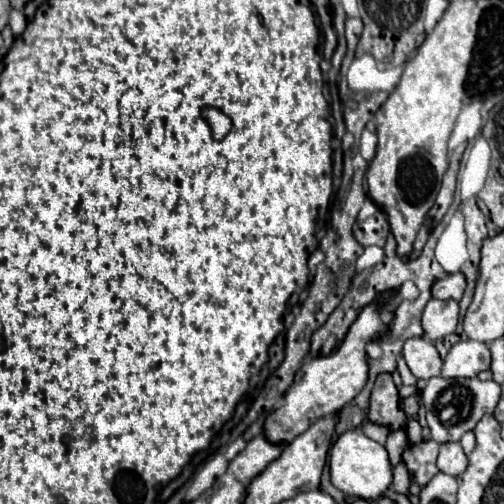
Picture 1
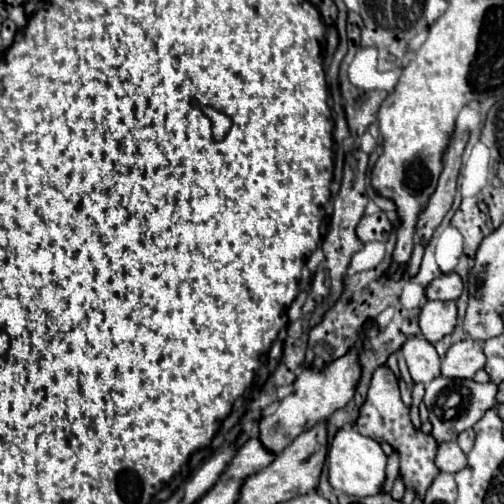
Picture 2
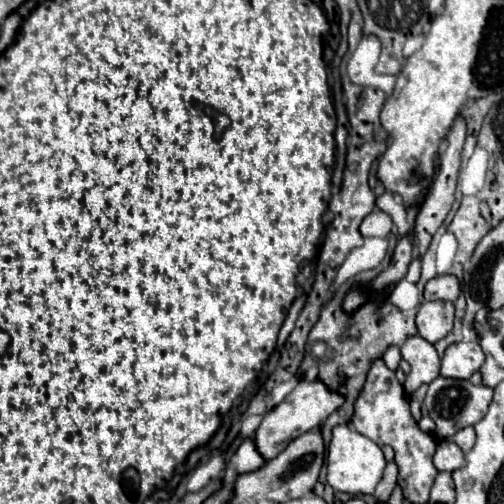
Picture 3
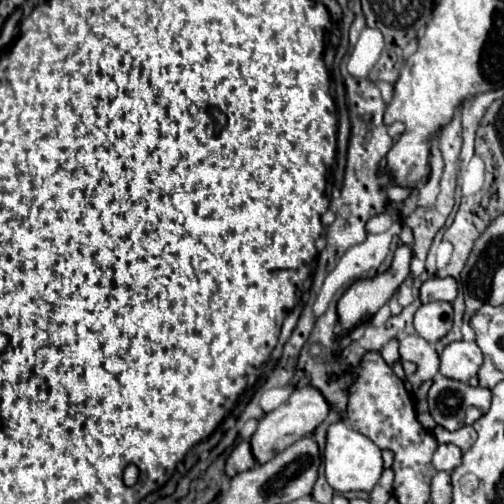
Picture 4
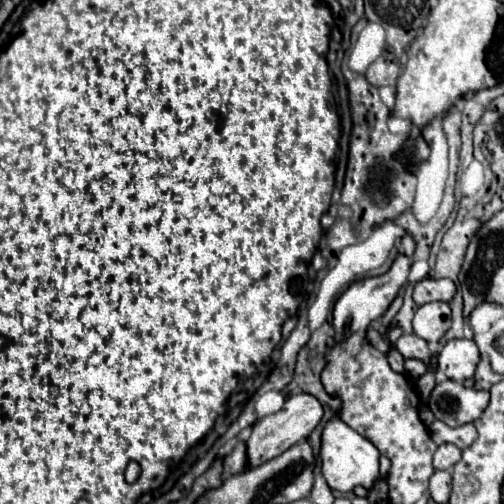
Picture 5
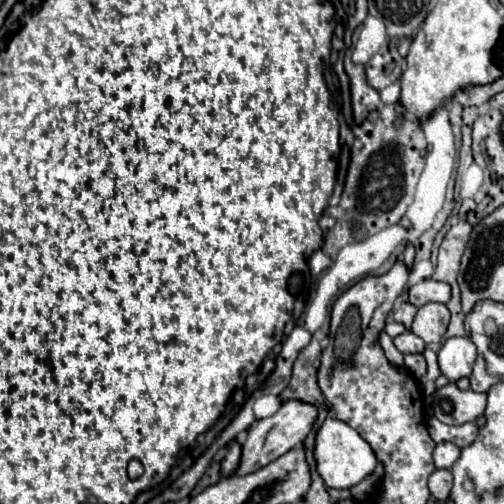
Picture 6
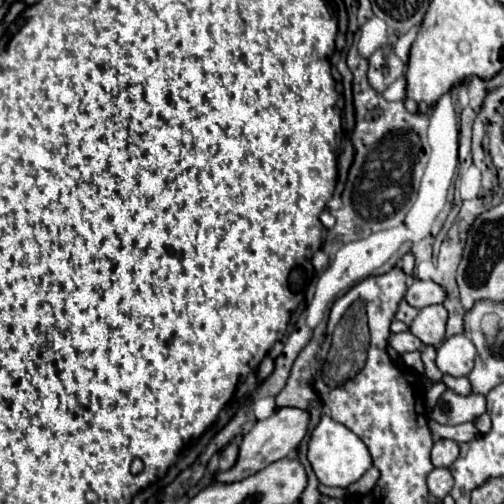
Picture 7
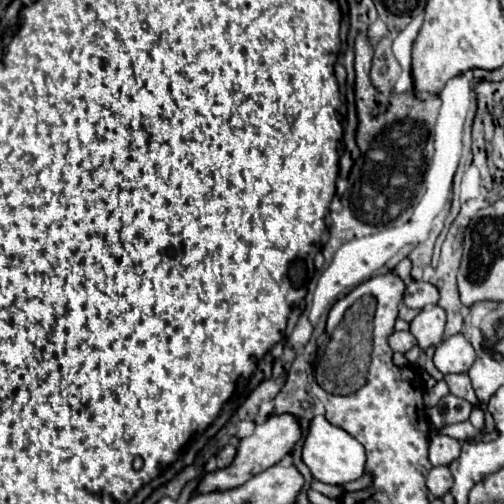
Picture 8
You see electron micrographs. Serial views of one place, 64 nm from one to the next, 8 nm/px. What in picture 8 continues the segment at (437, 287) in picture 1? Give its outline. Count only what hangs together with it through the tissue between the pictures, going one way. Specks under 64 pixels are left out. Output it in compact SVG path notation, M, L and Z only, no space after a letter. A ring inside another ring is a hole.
M420 280L420 282L410 282L408 286L406 286L406 292L404 292L404 304L408 306L408 308L418 308L418 310L422 310L424 306L428 306L428 304L436 304L438 302L438 298L440 298L440 294L438 294L438 290L436 290L436 286L434 284L430 284L430 282L424 282L424 280Z

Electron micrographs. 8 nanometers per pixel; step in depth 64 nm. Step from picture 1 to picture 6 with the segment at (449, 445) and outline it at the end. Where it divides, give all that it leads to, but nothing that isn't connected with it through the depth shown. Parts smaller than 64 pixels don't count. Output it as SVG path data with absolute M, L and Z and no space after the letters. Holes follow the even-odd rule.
M452 442L438 444L434 448L434 454L432 454L436 468L450 468L458 460L458 456L460 456L460 448L456 444L452 444Z

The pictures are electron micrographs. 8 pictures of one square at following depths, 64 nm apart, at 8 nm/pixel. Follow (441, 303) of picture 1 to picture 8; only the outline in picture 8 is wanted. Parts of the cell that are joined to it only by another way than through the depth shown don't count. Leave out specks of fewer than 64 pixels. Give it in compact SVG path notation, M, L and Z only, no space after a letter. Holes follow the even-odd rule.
M430 304L422 308L422 312L410 322L410 332L418 340L418 348L426 352L430 346L438 346L442 342L446 314L440 306Z

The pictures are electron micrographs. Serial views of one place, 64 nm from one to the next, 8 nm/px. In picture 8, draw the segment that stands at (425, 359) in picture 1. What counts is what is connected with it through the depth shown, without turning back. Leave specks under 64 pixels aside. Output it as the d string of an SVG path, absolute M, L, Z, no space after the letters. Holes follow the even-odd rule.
M392 332L388 342L394 352L402 352L402 354L408 352L412 346L416 346L416 338L410 332Z

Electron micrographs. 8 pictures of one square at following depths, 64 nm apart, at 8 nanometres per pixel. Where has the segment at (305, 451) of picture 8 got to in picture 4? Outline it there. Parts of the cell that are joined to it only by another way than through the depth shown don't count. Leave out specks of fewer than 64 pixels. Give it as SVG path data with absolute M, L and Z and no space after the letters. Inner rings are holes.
M342 420L330 424L326 434L326 448L324 448L324 470L326 480L336 492L350 492L350 490L364 490L370 492L380 474L382 474L382 456L380 448L360 432L348 428Z

